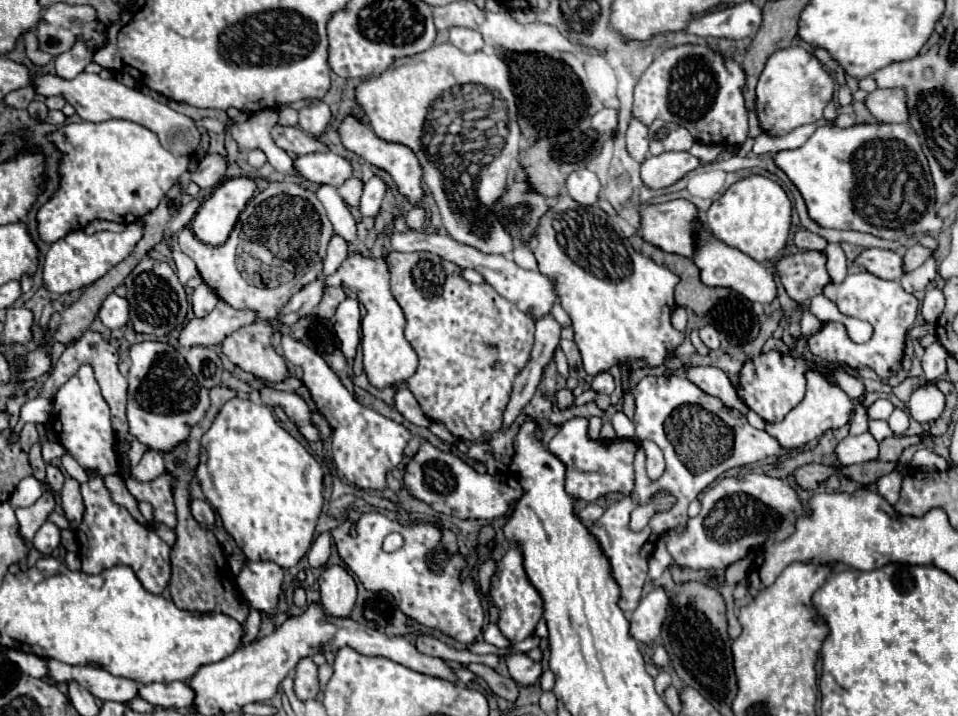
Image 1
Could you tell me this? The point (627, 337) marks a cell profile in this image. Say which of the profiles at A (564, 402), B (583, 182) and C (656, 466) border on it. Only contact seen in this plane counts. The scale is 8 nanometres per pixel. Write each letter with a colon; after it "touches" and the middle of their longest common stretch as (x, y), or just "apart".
A: apart
B: touches (578, 202)
C: apart

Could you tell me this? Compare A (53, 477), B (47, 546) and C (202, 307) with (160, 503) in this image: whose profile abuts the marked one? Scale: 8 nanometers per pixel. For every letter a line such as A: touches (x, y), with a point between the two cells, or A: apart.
A: apart
B: apart
C: apart

